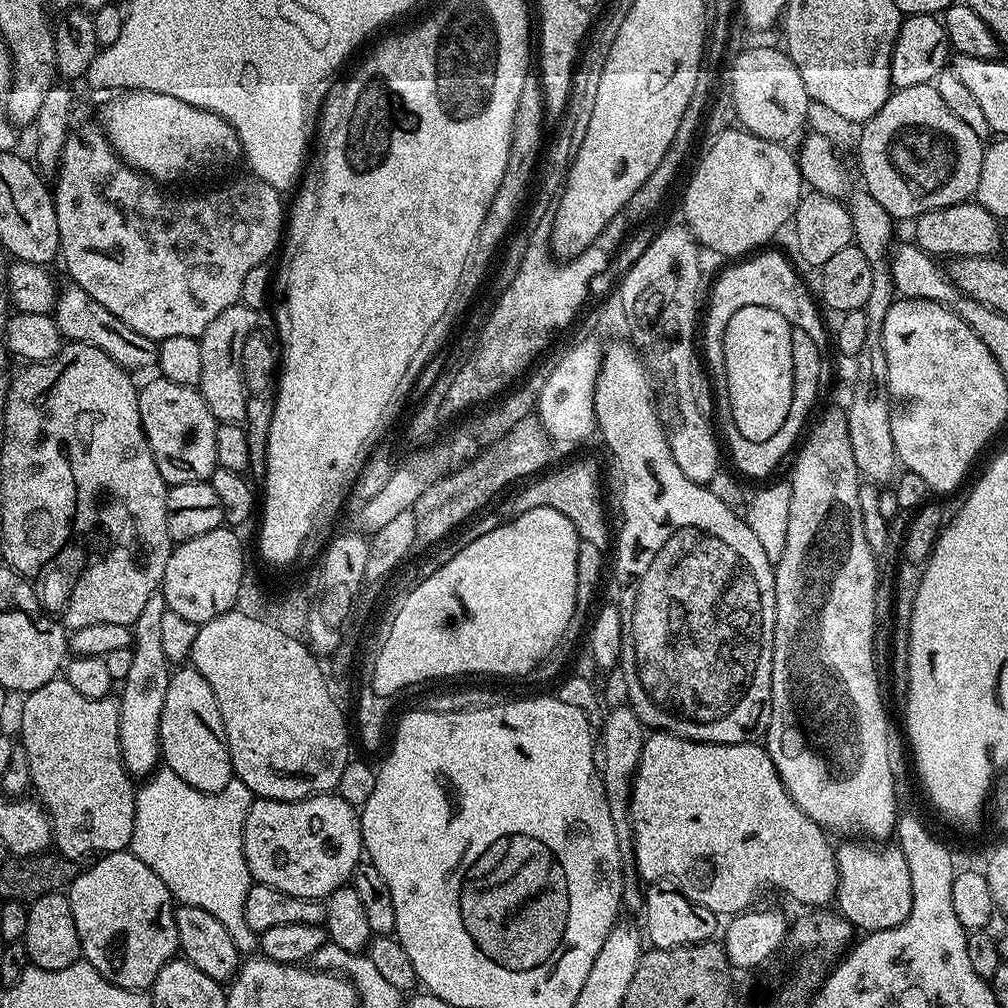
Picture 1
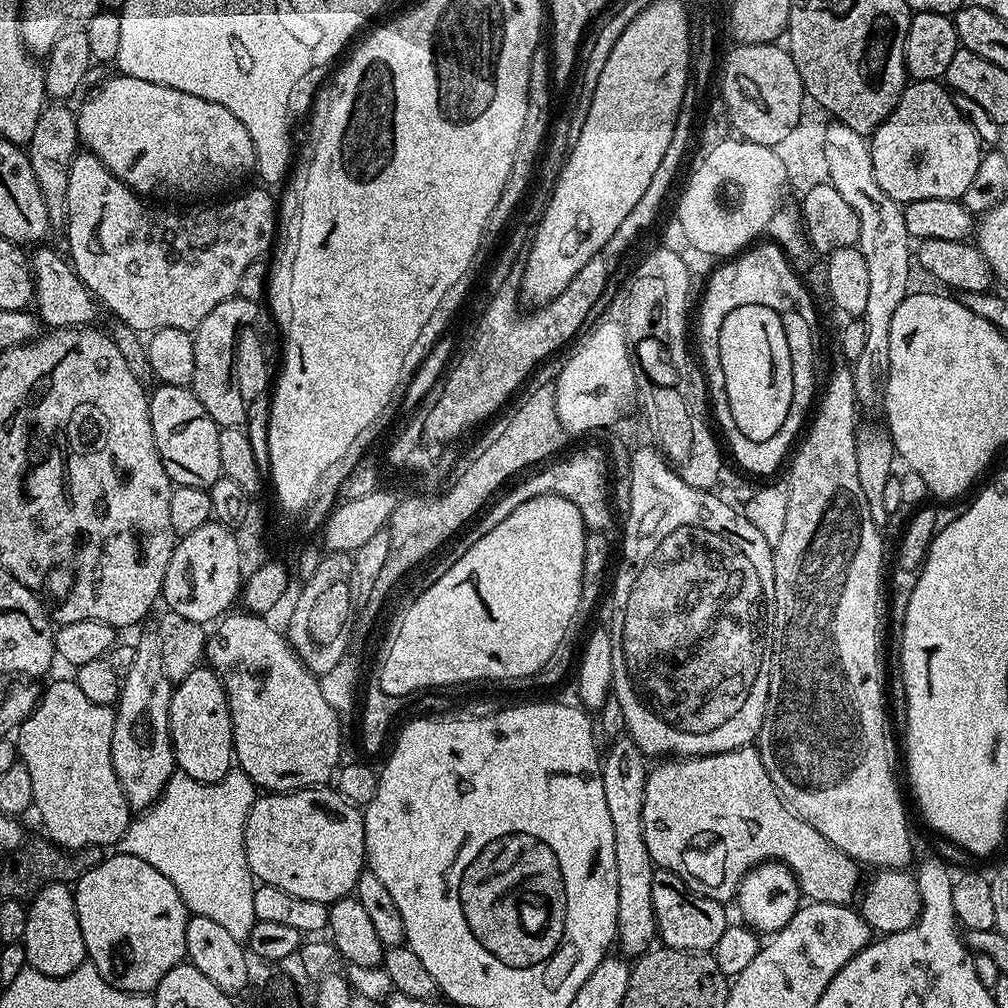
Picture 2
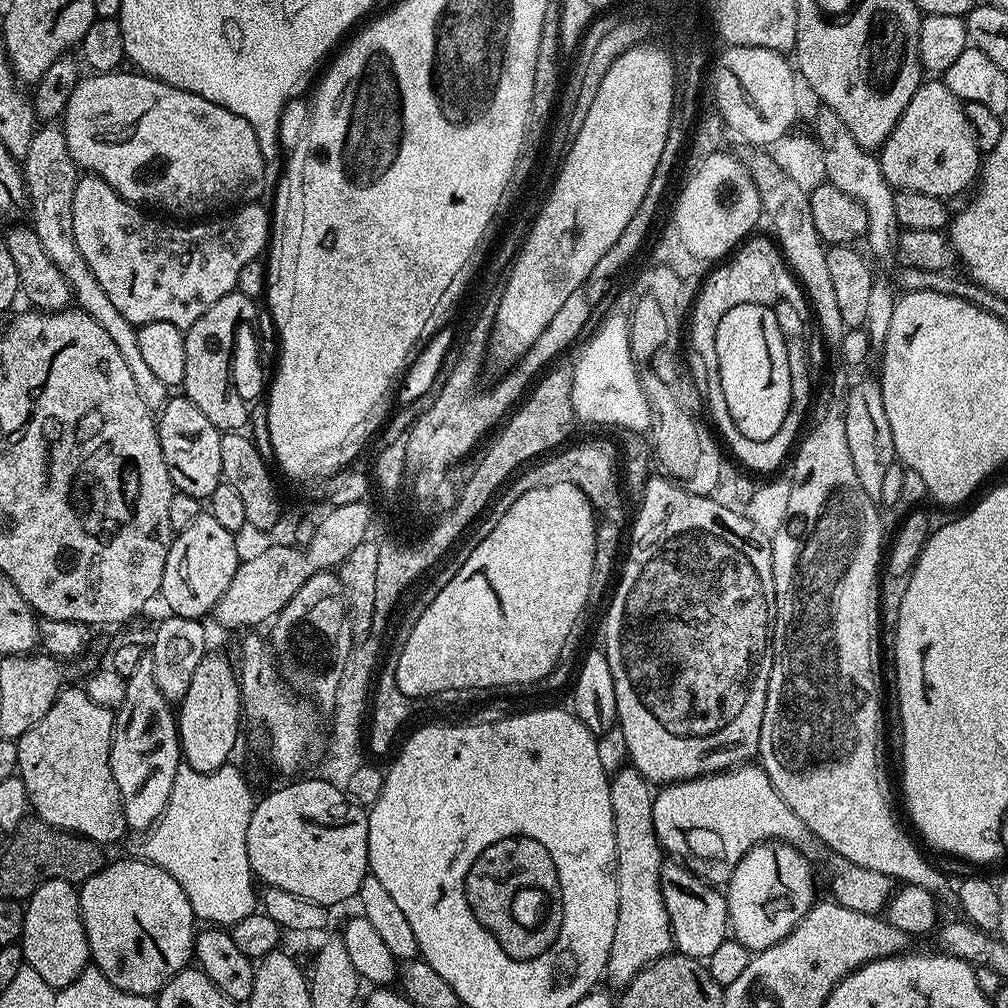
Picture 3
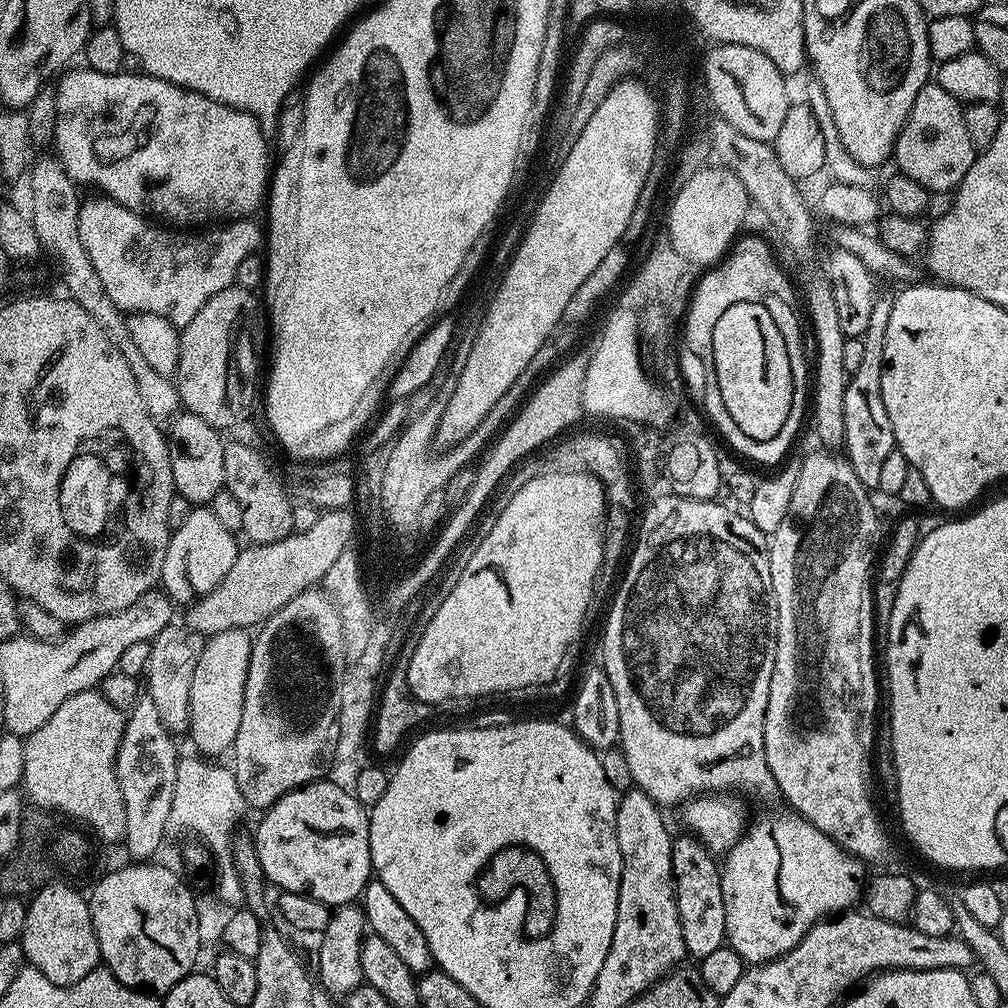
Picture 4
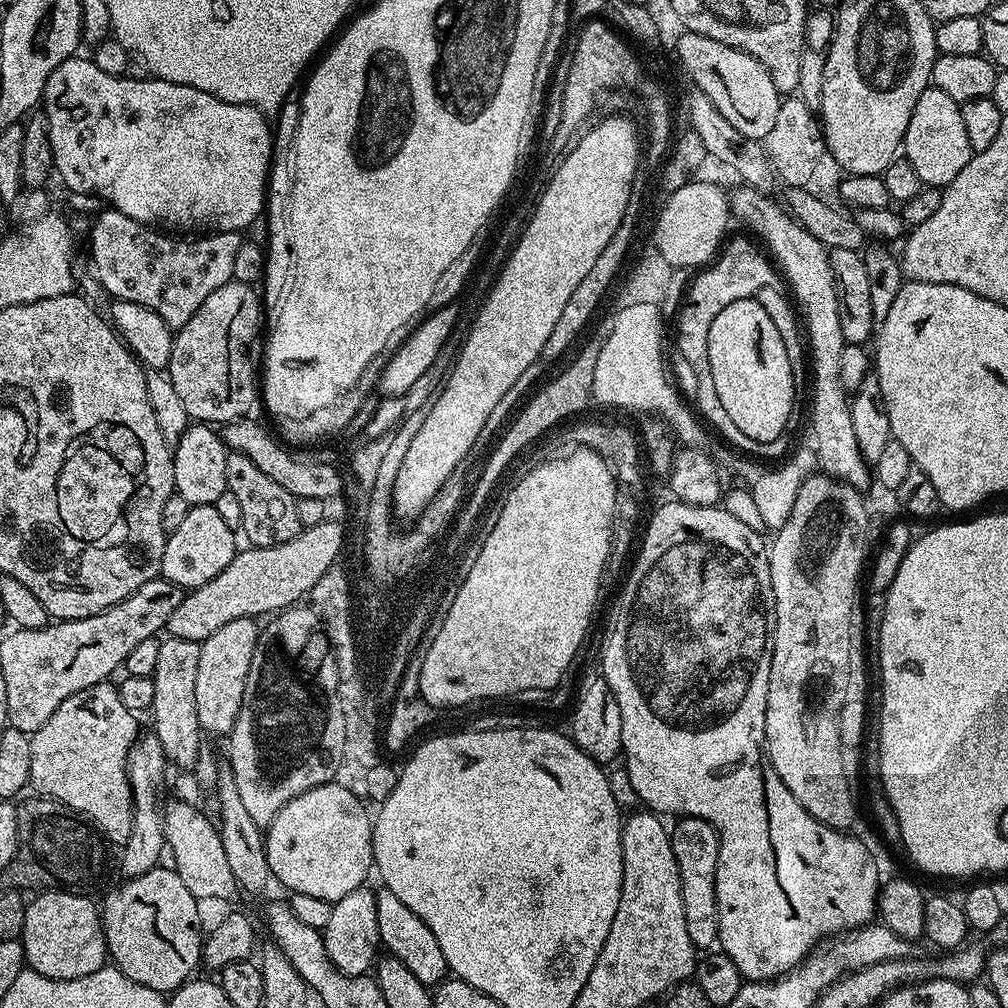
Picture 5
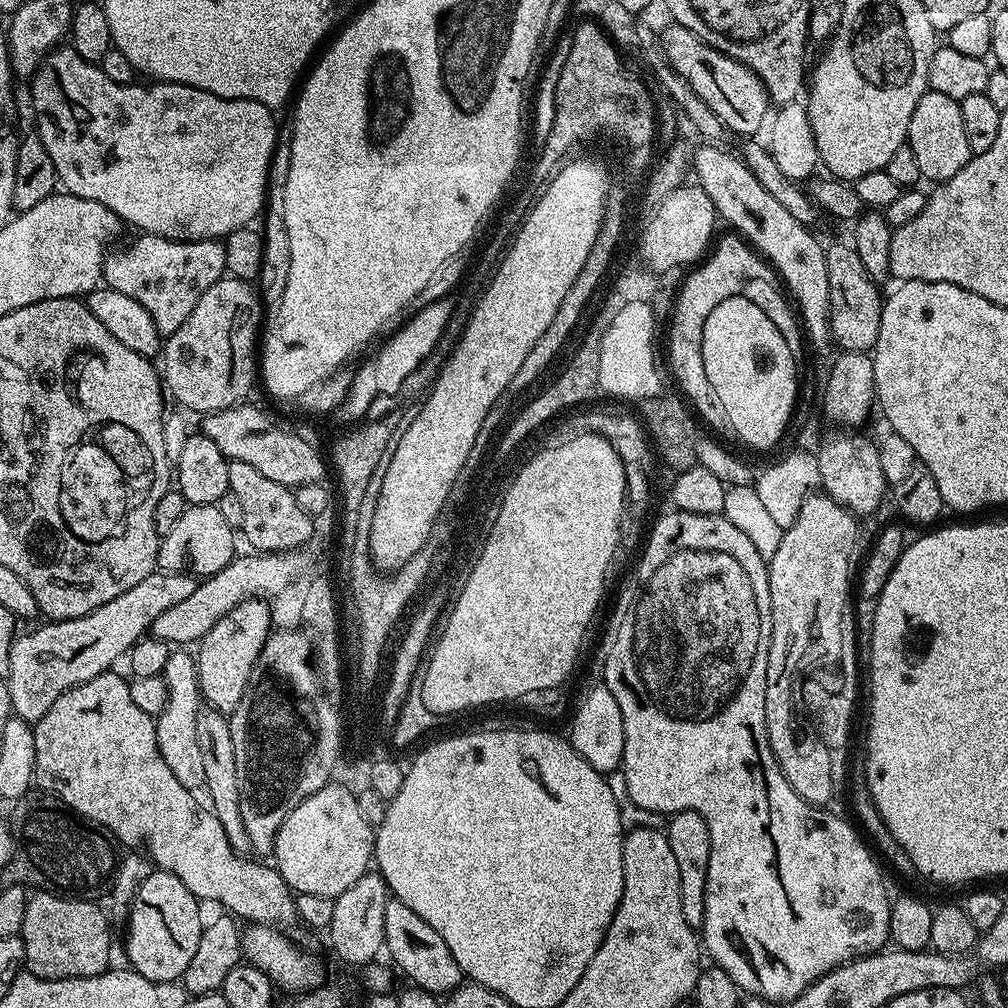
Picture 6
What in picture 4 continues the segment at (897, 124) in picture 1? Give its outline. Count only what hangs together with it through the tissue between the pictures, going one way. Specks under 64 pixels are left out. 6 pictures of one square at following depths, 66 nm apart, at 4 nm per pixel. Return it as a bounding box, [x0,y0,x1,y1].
[894,84,978,193]

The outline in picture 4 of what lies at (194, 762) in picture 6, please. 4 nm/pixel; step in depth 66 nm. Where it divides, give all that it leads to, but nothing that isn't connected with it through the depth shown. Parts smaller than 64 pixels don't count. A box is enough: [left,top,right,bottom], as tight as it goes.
[146,623,205,734]

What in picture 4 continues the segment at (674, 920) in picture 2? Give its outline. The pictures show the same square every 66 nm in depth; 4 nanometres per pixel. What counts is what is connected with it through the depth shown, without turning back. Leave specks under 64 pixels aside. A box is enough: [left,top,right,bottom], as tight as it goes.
[672,834,726,958]

